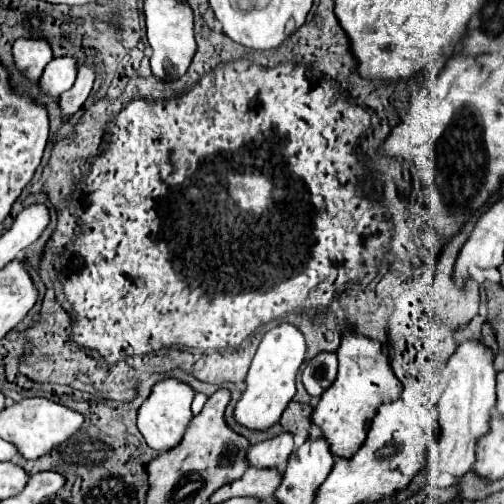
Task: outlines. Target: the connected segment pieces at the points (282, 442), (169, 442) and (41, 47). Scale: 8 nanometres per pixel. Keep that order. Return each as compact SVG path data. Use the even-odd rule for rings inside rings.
M283 431L267 441L255 443L249 453L249 465L253 467L275 467L275 469L283 469L287 465L289 453L293 453L295 449L295 435L291 431Z
M167 377L153 385L151 395L137 411L137 427L149 447L157 451L165 451L177 445L177 441L181 441L185 429L189 427L189 421L193 419L193 411L191 411L193 399L195 399L195 389L189 383L179 381L175 377Z
M17 39L13 43L13 59L17 71L29 81L37 81L45 69L45 65L53 59L47 41L37 39Z

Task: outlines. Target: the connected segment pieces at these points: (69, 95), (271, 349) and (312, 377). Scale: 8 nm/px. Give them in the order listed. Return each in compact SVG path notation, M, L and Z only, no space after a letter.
M79 67L75 85L59 97L61 123L67 123L67 121L71 119L71 115L75 115L75 113L81 109L81 105L85 103L85 99L87 99L89 93L91 93L93 81L95 81L93 69L91 69L91 67Z
M279 323L277 327L269 329L263 335L261 345L253 357L251 369L245 379L247 387L243 391L241 401L235 405L235 419L241 425L245 425L249 429L267 429L279 421L283 409L297 393L295 381L297 381L299 367L305 361L305 353L307 353L305 335L293 323Z
M321 351L317 353L317 357L305 363L301 379L309 395L319 397L325 389L331 387L335 375L337 375L337 355L331 351Z

